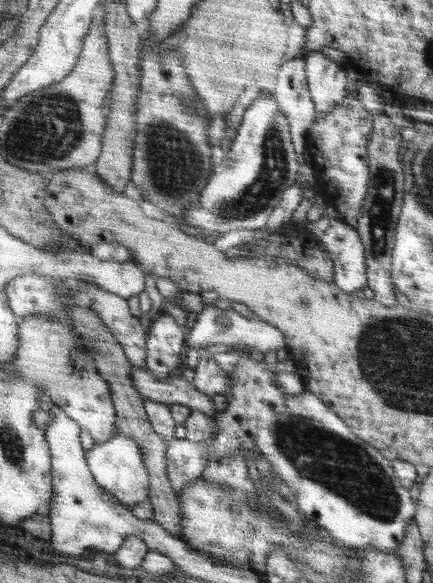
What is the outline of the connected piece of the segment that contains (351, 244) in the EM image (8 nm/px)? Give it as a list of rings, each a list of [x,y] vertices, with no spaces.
[[[325,217],[308,222],[306,229],[325,244],[333,257],[336,271],[331,283],[338,290],[352,295],[367,286],[364,245],[355,228],[344,221]]]

